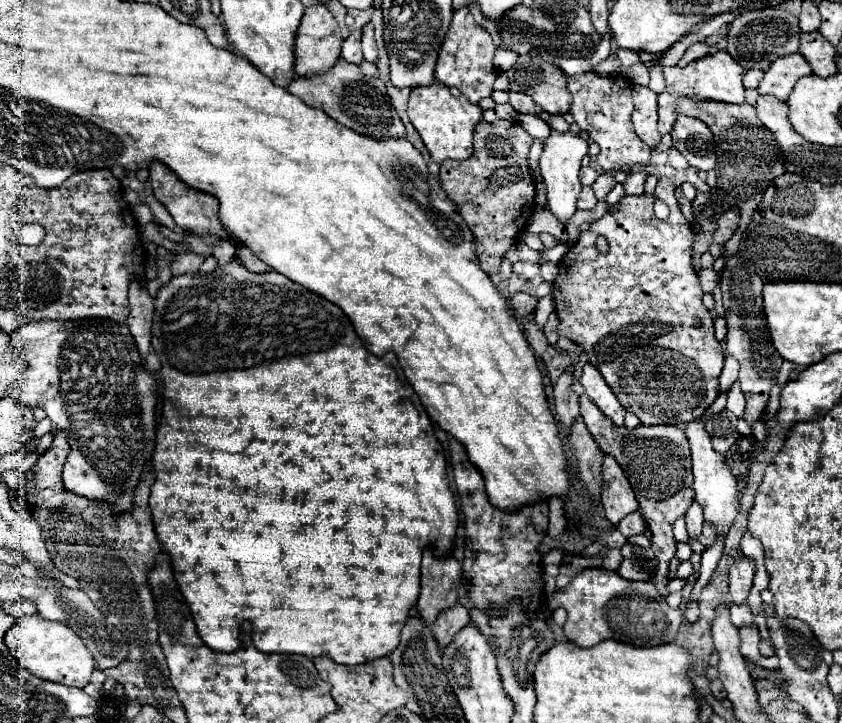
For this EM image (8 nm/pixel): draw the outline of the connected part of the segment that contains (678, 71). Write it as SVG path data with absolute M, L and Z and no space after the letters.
M716 51L712 55L706 55L702 59L696 59L688 63L686 67L674 65L674 67L664 67L664 81L666 89L658 95L658 129L660 133L670 133L670 127L676 119L676 105L674 105L674 95L686 95L692 99L714 99L714 101L724 101L724 103L744 103L744 77L746 69L738 65L738 61L732 59L730 53L726 51Z

